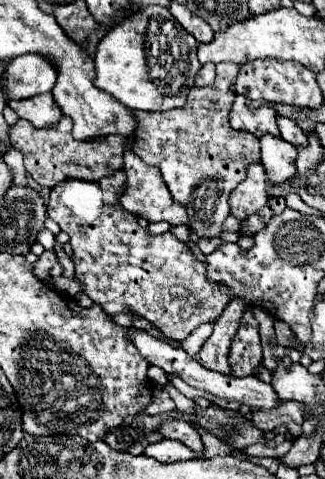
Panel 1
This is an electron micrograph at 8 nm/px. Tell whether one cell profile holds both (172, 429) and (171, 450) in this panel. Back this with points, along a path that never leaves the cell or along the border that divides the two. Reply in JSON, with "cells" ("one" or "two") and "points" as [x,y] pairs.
{"cells":"two","points":[[164,438],[180,441],[181,443],[183,443],[183,445],[186,445],[196,456]]}

